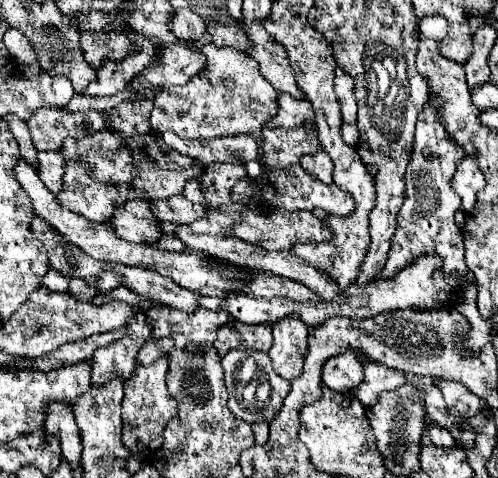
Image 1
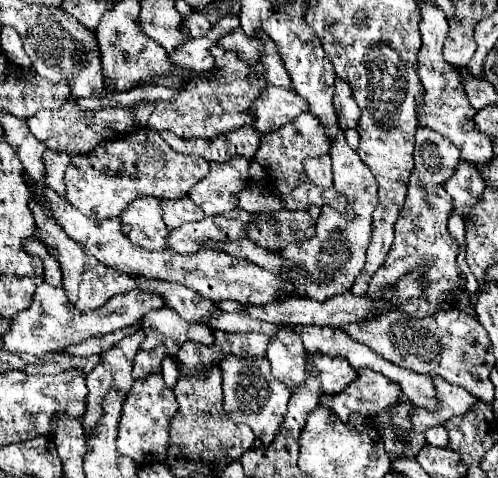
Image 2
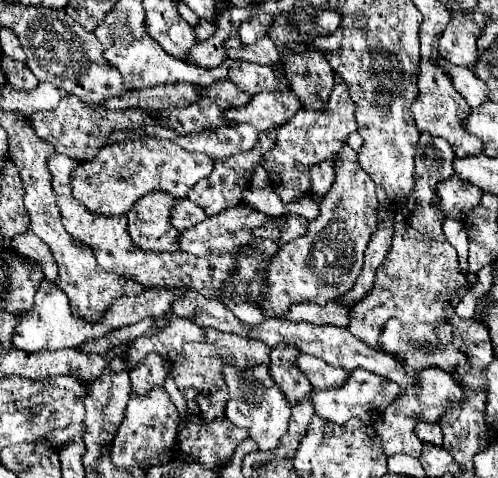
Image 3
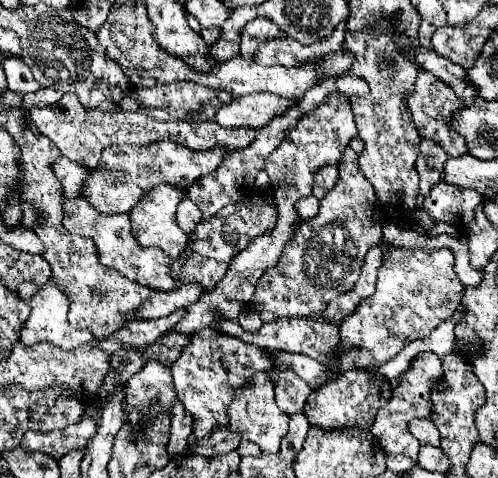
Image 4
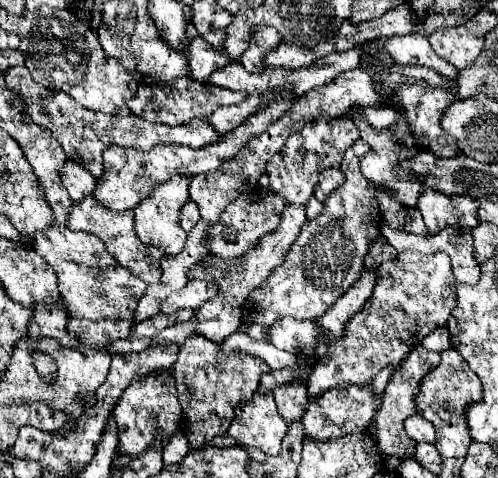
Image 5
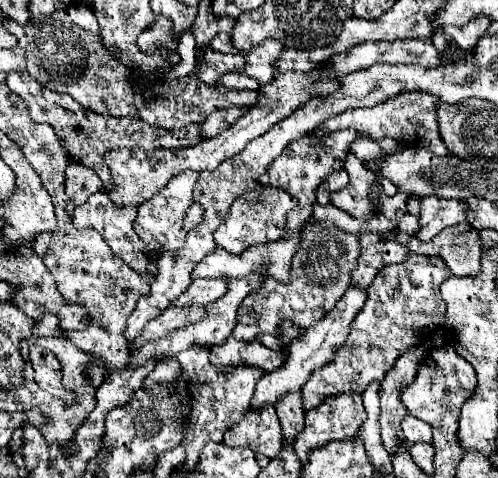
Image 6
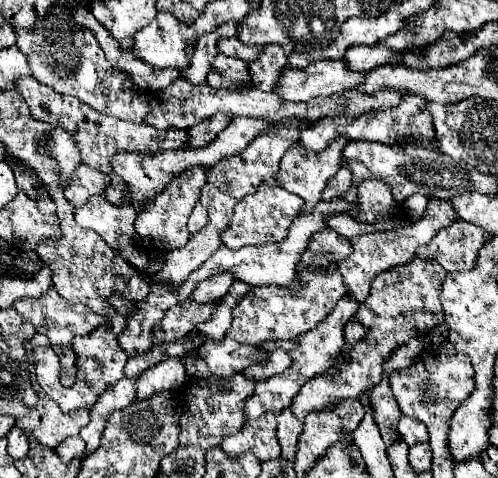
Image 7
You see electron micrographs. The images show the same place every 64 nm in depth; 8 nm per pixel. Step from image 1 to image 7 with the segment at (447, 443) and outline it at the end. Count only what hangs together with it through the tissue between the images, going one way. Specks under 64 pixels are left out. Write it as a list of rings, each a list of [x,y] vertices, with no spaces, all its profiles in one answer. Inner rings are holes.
[[[402,416],[400,422],[398,422],[398,432],[400,432],[400,438],[412,446],[412,444],[418,444],[418,442],[428,442],[428,432],[426,432],[426,426],[414,418],[408,418],[408,416]]]

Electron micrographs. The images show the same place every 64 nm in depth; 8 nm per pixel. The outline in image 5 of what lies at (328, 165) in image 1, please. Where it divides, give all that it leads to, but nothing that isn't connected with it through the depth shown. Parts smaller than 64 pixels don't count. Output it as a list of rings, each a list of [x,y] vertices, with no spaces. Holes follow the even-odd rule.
[[[330,168],[330,170],[324,170],[320,174],[320,182],[316,186],[316,192],[314,196],[324,202],[328,198],[328,194],[332,190],[336,190],[340,184],[344,184],[344,172],[340,172],[340,168]]]

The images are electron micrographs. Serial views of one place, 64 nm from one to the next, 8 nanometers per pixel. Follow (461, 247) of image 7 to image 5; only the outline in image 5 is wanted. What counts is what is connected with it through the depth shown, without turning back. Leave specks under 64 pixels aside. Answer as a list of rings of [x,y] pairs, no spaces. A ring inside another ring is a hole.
[[[450,226],[434,236],[414,236],[402,230],[384,228],[380,230],[384,238],[396,250],[416,250],[422,254],[446,252],[452,260],[452,270],[456,280],[466,284],[476,284],[480,278],[480,264],[474,260],[474,244],[472,244],[472,228],[468,226]]]

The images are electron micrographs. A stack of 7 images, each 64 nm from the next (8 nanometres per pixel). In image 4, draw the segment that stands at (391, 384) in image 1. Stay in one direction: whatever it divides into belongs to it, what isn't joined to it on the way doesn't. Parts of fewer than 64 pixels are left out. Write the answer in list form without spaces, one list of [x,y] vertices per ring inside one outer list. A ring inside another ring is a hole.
[[[344,372],[336,380],[324,384],[324,388],[314,390],[308,400],[304,414],[308,416],[310,426],[336,430],[336,428],[364,428],[368,430],[374,424],[376,412],[388,402],[390,398],[390,384],[382,382],[378,376],[368,372]]]

